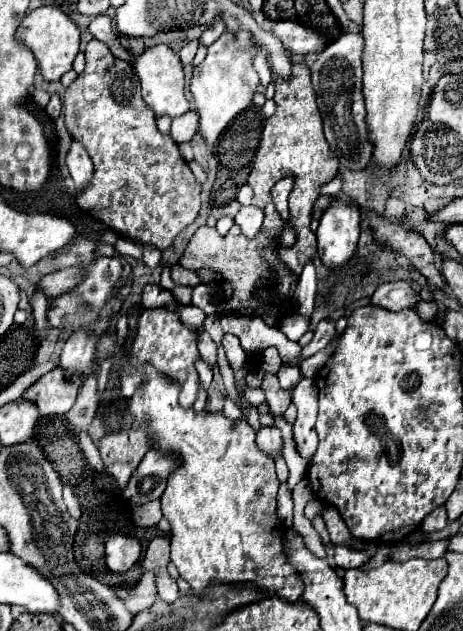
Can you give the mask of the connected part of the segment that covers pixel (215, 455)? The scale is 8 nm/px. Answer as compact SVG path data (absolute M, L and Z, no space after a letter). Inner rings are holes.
M144 367L146 381L134 393L134 397L120 405L122 411L134 417L132 429L152 429L154 449L176 451L182 455L182 467L178 467L166 485L162 495L162 513L172 525L172 563L178 567L180 577L186 579L196 597L204 595L210 581L220 581L224 585L252 585L262 593L276 595L286 601L296 601L302 597L304 585L296 579L296 571L284 559L284 525L276 515L276 493L280 481L276 477L274 459L264 455L256 447L256 431L246 419L230 421L226 415L216 413L194 413L194 409L182 409L178 405L180 387L160 375L154 367ZM148 417L150 421L142 421Z

